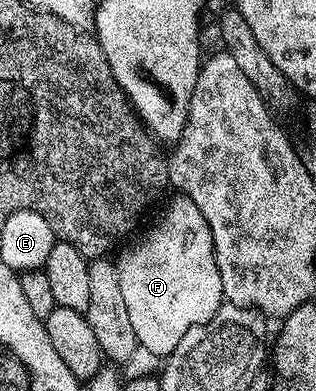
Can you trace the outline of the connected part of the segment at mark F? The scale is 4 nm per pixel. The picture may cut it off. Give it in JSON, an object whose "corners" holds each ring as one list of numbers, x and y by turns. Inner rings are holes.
{"corners":[[178,195,175,198,167,207,162,222,139,245,124,250,116,257,120,292,124,295,132,331,136,331,139,345,148,347,148,351,163,359,169,357,172,351,176,351,176,343,184,339,189,329,211,321,216,311,224,304,220,271,216,267,208,219,204,219,200,207,196,207,196,203,192,203,190,197]]}

